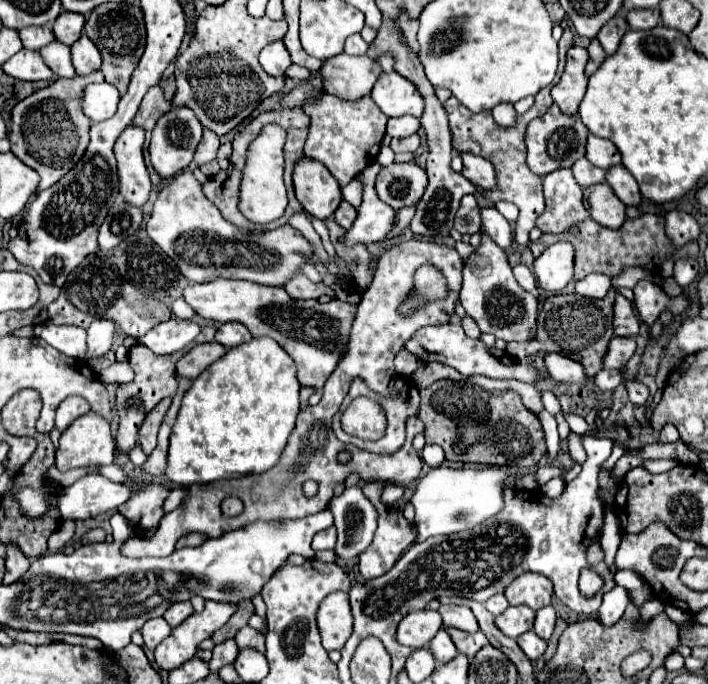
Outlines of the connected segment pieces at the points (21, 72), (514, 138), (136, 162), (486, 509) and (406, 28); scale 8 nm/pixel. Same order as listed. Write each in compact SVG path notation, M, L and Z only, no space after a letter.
M19 50L15 56L11 56L3 66L3 72L17 78L17 80L29 80L29 82L37 82L37 80L53 80L53 72L51 68L43 62L39 52L31 52L31 50Z
M551 86L543 88L537 96L535 96L535 104L517 118L517 126L503 130L499 128L493 118L491 112L481 112L481 114L473 114L467 108L463 108L463 104L459 104L459 100L455 100L453 96L443 104L447 114L449 114L449 126L451 126L451 136L453 136L453 150L455 152L469 152L469 154L477 154L481 158L489 158L491 164L495 166L495 174L497 174L497 184L499 188L495 190L483 192L484 197L496 204L499 201L513 202L521 212L515 224L515 242L519 248L529 246L529 232L535 228L535 220L537 216L543 212L545 208L545 200L543 200L543 190L541 190L541 178L535 176L525 162L525 128L527 124L537 118L543 116L547 112L547 108L553 104L553 98L549 94Z
M127 126L115 142L119 192L127 204L137 208L141 208L149 200L151 192L149 172L143 162L143 142L145 132L135 126Z
M439 466L427 472L427 476L417 484L411 504L415 506L415 526L419 530L419 540L437 534L461 532L463 528L473 528L475 524L495 516L503 508L503 480L509 478L505 470L494 467L447 468Z
M401 14L401 30L403 30L403 34L405 34L405 38L407 38L409 46L411 46L415 52L419 52L419 42L417 42L417 26L419 26L417 22L409 22L409 18Z

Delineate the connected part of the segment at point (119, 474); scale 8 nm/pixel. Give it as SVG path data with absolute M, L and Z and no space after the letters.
M115 464L101 466L99 473L116 483L124 482L129 478L129 476Z

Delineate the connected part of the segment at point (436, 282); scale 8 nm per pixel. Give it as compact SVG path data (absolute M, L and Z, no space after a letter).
M421 266L415 274L415 288L413 298L399 307L399 312L407 314L412 312L423 301L438 300L447 295L445 278L433 266Z

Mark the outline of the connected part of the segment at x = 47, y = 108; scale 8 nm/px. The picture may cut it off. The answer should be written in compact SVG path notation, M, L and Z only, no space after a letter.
M97 70L84 76L75 78L57 78L53 80L47 88L31 94L29 98L21 100L11 116L11 152L27 166L31 166L39 176L39 188L35 194L41 190L53 186L57 180L63 178L79 162L83 156L87 144L89 144L89 124L91 120L81 112L79 108L79 96L81 90L87 84L103 82L103 74Z

